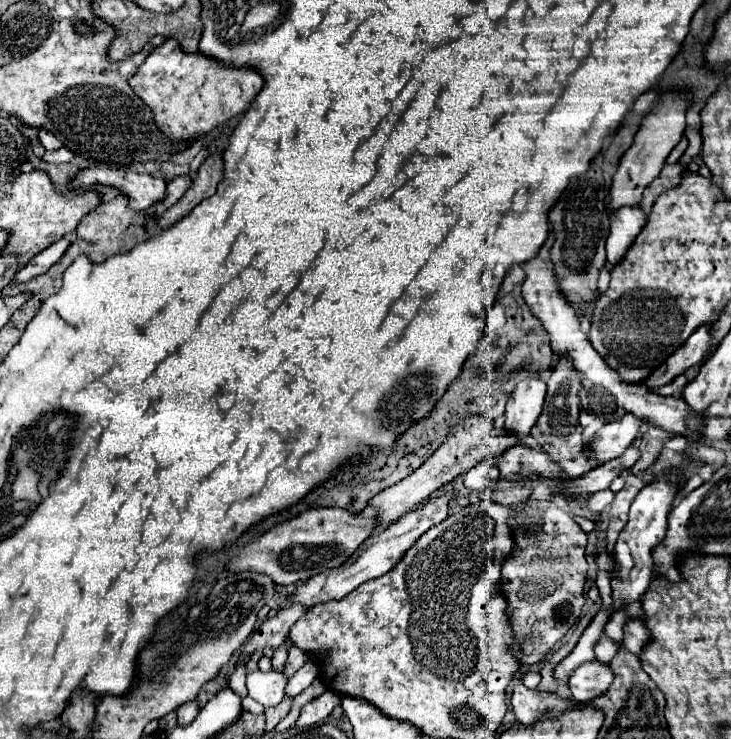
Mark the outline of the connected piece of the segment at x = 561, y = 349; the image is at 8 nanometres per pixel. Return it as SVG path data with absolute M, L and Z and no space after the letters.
M553 233L543 243L541 251L533 259L529 259L527 263L521 265L527 273L527 277L523 281L523 297L525 297L527 305L531 307L531 313L537 319L541 319L541 323L545 325L545 331L551 337L553 353L567 353L573 359L575 367L581 371L581 379L583 379L583 389L579 391L581 405L589 413L601 415L607 421L611 421L615 417L621 417L625 413L633 413L635 417L645 419L645 421L649 421L657 427L663 427L669 433L677 433L677 435L681 435L687 427L701 425L703 421L693 415L693 411L685 405L685 401L681 397L677 397L677 399L675 397L663 397L663 395L657 395L653 391L647 391L641 385L629 385L627 381L621 381L621 373L617 373L613 367L609 367L599 357L599 353L591 347L591 343L587 341L583 331L579 331L577 315L573 313L569 303L559 293L559 287L557 287L555 277L553 277L551 259L549 259L551 243L553 243Z

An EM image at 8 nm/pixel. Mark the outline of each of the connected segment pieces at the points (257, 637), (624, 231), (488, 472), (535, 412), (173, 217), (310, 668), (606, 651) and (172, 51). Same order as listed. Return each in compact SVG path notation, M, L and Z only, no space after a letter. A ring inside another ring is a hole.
M293 605L293 607L289 607L289 609L279 611L275 617L267 619L265 623L261 623L259 629L253 633L253 637L249 639L245 651L241 653L241 659L249 657L253 651L263 649L263 647L273 647L273 649L277 649L277 647L285 641L291 625L293 625L299 617L303 617L305 611L309 611L309 609L297 609L297 605Z
M621 207L611 215L611 233L607 243L607 259L609 263L617 265L621 257L629 251L629 245L637 239L637 233L645 227L645 213L639 207Z
M481 461L481 463L477 463L475 467L471 467L467 473L465 473L465 487L469 487L471 491L479 491L479 493L483 493L483 491L487 491L487 489L491 489L491 485L493 483L497 483L499 481L499 469L497 469L497 465L493 465L491 461Z
M539 377L525 379L515 385L505 407L505 429L509 429L521 443L529 437L537 417L541 415L547 387Z
M215 153L199 167L191 189L173 207L169 207L167 211L161 213L159 227L167 229L167 227L175 225L177 221L181 221L183 217L187 217L191 213L191 209L195 205L199 205L199 201L203 201L215 193L217 183L221 179L223 179L223 157L221 157L221 153Z
M307 661L289 681L287 681L287 695L299 695L301 691L305 691L317 677L317 665L313 665L313 661Z
M603 635L601 641L599 641L599 645L597 645L597 649L595 649L595 653L597 653L597 661L601 661L601 663L607 665L607 663L613 659L615 651L617 651L617 649L613 649L613 643Z
M167 39L129 79L135 93L153 109L155 123L173 141L203 135L249 109L263 89L263 77L253 67L231 67L205 53L185 53L177 41Z

